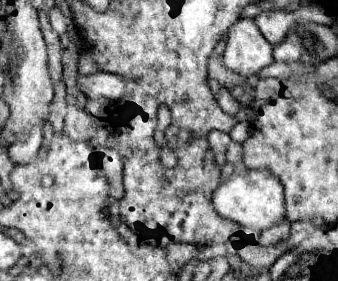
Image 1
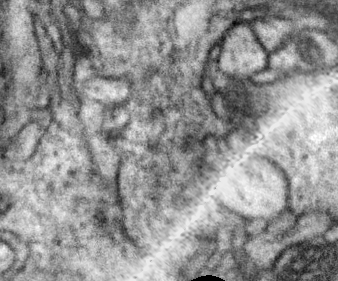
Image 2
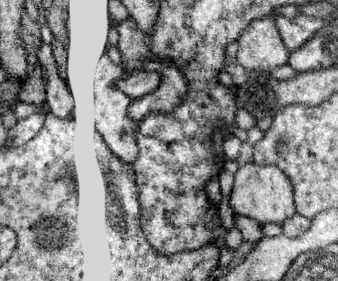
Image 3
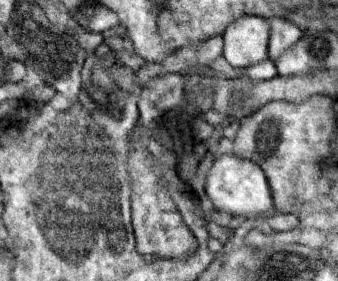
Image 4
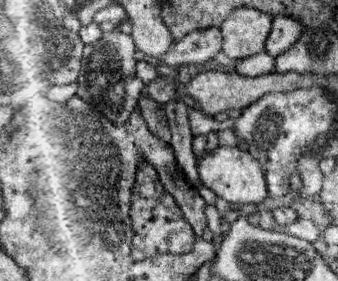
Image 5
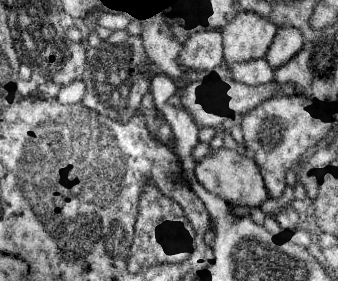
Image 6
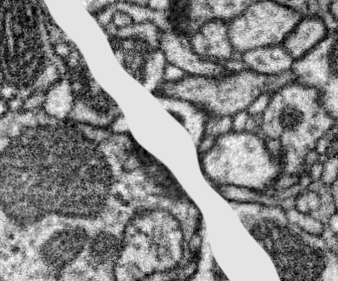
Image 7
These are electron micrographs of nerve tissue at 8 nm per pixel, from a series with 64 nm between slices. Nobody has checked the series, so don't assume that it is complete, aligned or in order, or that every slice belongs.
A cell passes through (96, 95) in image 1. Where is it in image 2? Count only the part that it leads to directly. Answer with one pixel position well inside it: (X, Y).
(112, 92)

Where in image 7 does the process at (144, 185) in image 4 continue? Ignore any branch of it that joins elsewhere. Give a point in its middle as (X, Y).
(154, 241)

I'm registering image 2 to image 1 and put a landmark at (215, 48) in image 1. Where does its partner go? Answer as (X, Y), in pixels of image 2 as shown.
(210, 53)

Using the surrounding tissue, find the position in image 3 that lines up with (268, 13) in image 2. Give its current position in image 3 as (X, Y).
(288, 9)

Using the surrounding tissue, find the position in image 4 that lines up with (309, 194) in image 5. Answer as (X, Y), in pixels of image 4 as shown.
(311, 201)

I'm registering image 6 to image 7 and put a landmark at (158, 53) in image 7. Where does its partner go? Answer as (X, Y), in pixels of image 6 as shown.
(151, 58)

